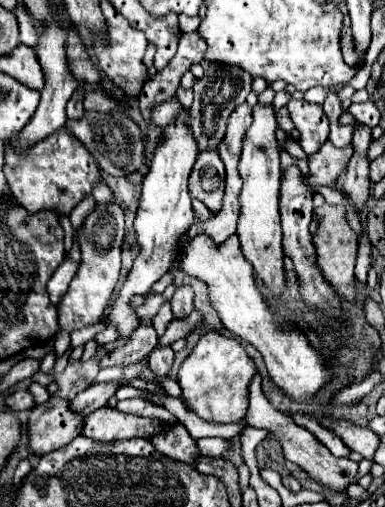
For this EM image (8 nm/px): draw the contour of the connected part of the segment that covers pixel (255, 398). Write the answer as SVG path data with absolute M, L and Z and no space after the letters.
M259 374L253 376L251 386L249 386L249 410L247 410L245 420L247 420L249 426L257 424L259 428L267 428L269 432L273 432L277 436L279 444L283 446L285 458L289 462L301 466L313 480L319 480L329 490L345 490L351 484L351 480L355 478L355 474L357 474L357 462L353 462L351 458L335 458L321 442L315 442L315 436L307 428L297 426L289 416L277 412L269 404L269 400L261 392L261 376Z

